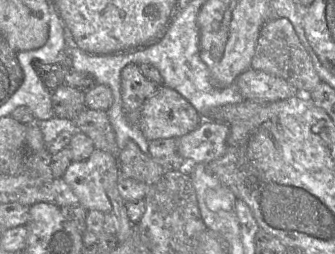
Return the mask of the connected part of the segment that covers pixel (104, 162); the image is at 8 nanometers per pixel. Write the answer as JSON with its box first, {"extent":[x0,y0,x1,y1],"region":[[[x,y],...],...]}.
{"extent":[62,149,119,213],"region":[[[95,149],[88,159],[70,163],[62,178],[88,211],[111,213],[108,191],[118,187],[119,176],[117,154]]]}

